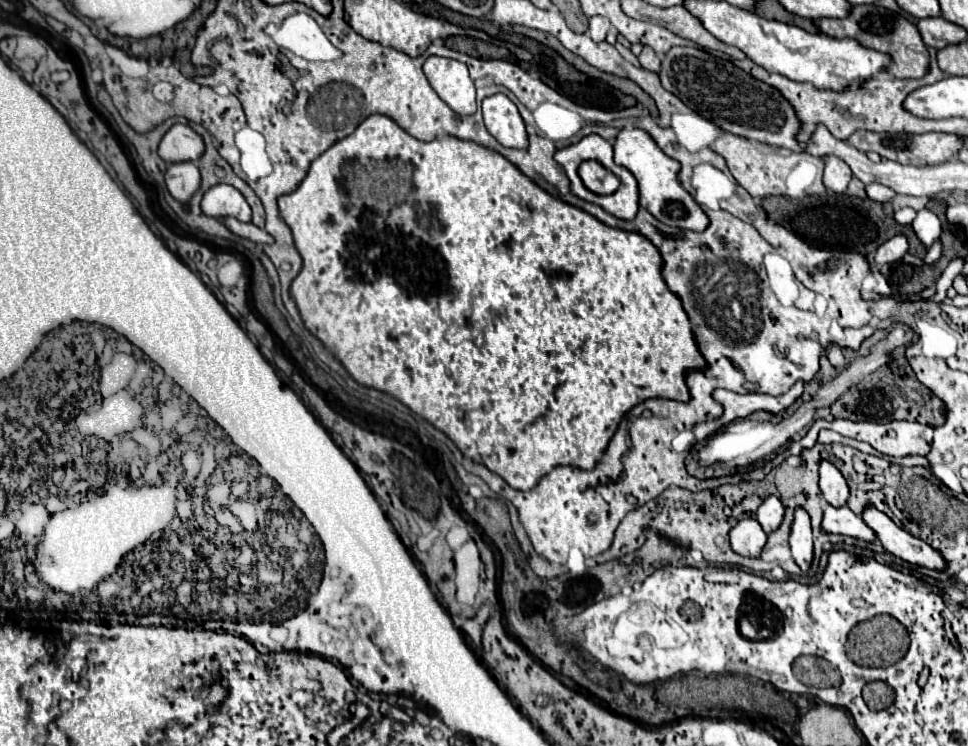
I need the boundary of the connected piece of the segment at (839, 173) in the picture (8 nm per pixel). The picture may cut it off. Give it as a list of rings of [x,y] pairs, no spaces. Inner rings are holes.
[[[829,155],[827,159],[827,165],[825,165],[825,175],[823,175],[823,183],[829,191],[835,191],[835,193],[843,193],[847,189],[847,183],[851,179],[851,169],[849,165],[839,159],[839,157],[833,157]]]

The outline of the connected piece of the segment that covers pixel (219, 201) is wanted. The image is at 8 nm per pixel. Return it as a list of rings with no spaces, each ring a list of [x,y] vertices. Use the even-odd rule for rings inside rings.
[[[225,183],[215,185],[205,193],[201,201],[201,211],[215,219],[235,217],[243,223],[251,221],[251,209],[247,201],[243,199],[243,195],[235,187],[225,185]]]

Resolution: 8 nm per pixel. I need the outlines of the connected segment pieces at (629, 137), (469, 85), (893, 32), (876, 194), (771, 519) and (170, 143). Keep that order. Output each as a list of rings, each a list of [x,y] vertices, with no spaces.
[[[623,127],[615,139],[613,145],[615,151],[615,163],[629,169],[639,185],[639,205],[647,209],[657,221],[679,227],[679,229],[691,229],[691,231],[703,231],[709,223],[703,209],[695,203],[695,199],[681,187],[677,179],[679,163],[671,157],[667,157],[655,141],[637,127]]]
[[[431,55],[423,65],[425,77],[435,89],[435,93],[457,113],[475,113],[475,85],[469,77],[467,65],[455,59],[445,59]]]
[[[855,5],[851,7],[851,11],[841,17],[841,19],[817,19],[815,27],[819,29],[819,33],[825,33],[829,37],[849,37],[859,41],[863,47],[867,49],[875,49],[881,51],[885,55],[891,57],[891,63],[887,65],[887,73],[905,79],[905,77],[923,77],[927,71],[927,47],[921,41],[921,35],[915,27],[913,21],[901,17],[899,13],[893,13],[885,7],[879,5]]]
[[[871,183],[867,185],[867,197],[877,201],[877,203],[891,203],[893,197],[895,197],[895,191],[885,187],[885,185],[879,185],[879,183]]]
[[[771,495],[767,497],[761,507],[757,509],[757,521],[761,523],[765,533],[773,533],[779,529],[779,525],[783,523],[783,515],[785,515],[785,507],[781,503],[779,497]]]
[[[173,125],[159,145],[159,155],[165,163],[181,163],[181,161],[199,161],[205,153],[205,145],[201,135],[197,135],[189,125]]]

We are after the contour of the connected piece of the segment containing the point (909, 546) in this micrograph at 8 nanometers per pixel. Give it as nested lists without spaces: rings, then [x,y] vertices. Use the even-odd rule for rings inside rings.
[[[867,507],[863,511],[863,521],[877,533],[879,543],[895,557],[933,571],[947,571],[947,561],[937,549],[897,527],[885,513],[877,511],[875,507]]]

